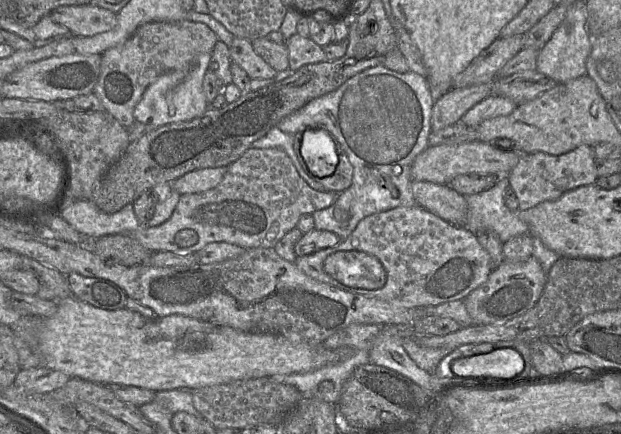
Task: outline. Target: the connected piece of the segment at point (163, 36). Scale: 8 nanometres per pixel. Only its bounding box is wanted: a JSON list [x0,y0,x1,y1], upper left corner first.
[93,20,217,129]

